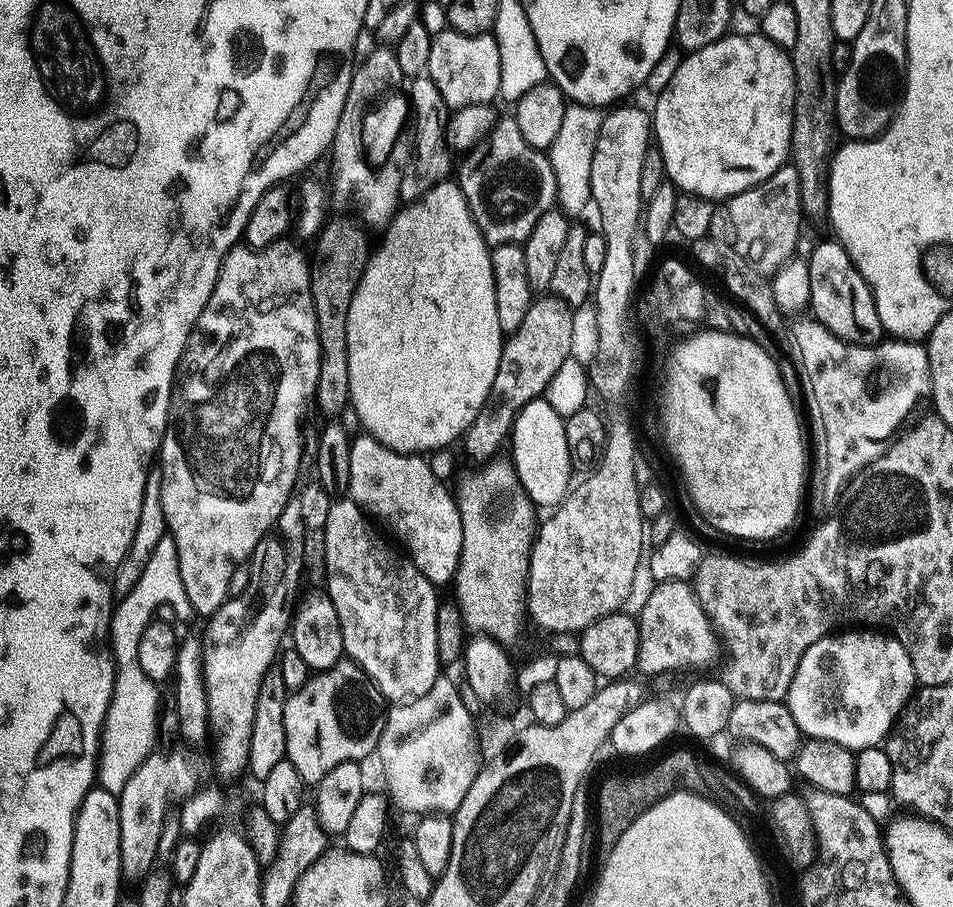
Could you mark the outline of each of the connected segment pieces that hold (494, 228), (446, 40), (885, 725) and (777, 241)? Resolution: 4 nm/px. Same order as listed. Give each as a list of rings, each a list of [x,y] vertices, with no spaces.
[[[512,114],[497,119],[479,152],[476,161],[468,160],[458,168],[458,183],[478,230],[489,246],[523,245],[534,230],[534,222],[557,203],[555,172],[549,157],[524,141]]]
[[[451,30],[435,33],[430,46],[430,62],[426,75],[434,82],[434,86],[438,86],[438,94],[442,94],[449,109],[455,110],[475,104],[491,105],[497,99],[500,90],[500,59],[498,58],[498,42],[495,35],[483,32],[471,36]]]
[[[844,630],[824,636],[802,654],[798,670],[790,682],[786,703],[794,722],[805,737],[829,740],[853,750],[875,748],[885,743],[892,726],[917,691],[918,681],[910,654],[895,636],[880,630]]]
[[[786,162],[761,184],[717,203],[712,210],[710,238],[738,254],[763,276],[771,277],[795,253],[802,229],[801,194],[798,170],[795,164]]]

